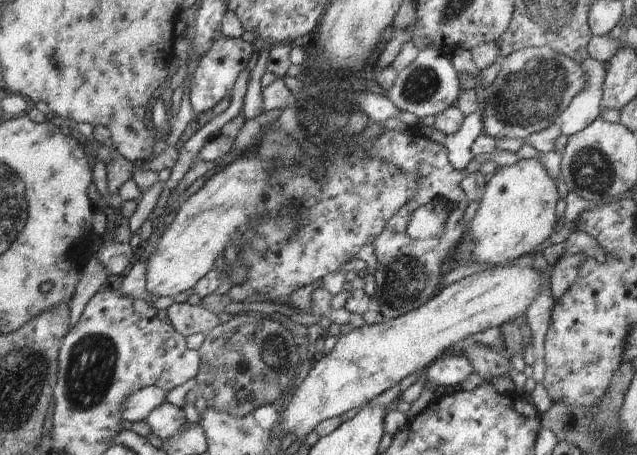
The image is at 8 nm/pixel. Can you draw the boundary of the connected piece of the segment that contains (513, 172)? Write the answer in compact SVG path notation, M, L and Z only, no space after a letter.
M538 156L532 159L522 159L517 164L495 171L488 177L484 189L485 193L480 206L466 226L466 233L464 232L457 244L449 268L473 264L473 262L483 262L483 264L491 264L493 267L507 267L507 264L513 262L515 258L521 258L524 254L533 255L533 250L555 232L558 217L555 215L555 206L557 206L559 195L555 180L541 166Z

